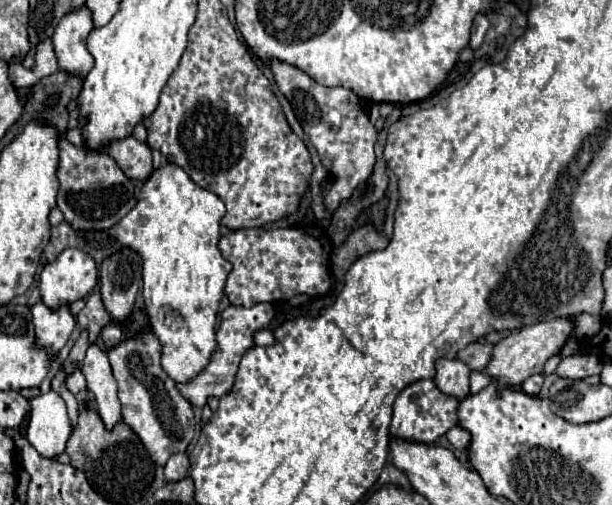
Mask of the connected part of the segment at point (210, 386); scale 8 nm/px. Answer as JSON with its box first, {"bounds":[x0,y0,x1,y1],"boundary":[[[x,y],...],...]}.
{"bounds":[178,303,274,407],"boundary":[[[258,303],[250,309],[244,309],[244,307],[226,307],[222,311],[222,321],[220,321],[220,329],[218,329],[218,351],[214,353],[214,357],[210,359],[210,365],[190,383],[190,385],[178,385],[180,393],[192,403],[192,405],[198,405],[198,407],[204,407],[206,405],[206,399],[208,397],[224,397],[226,393],[232,391],[234,387],[234,377],[236,377],[236,371],[238,371],[238,363],[240,359],[244,357],[244,353],[248,349],[254,347],[254,335],[260,331],[260,329],[266,329],[270,325],[274,317],[274,307],[272,303]]]}

